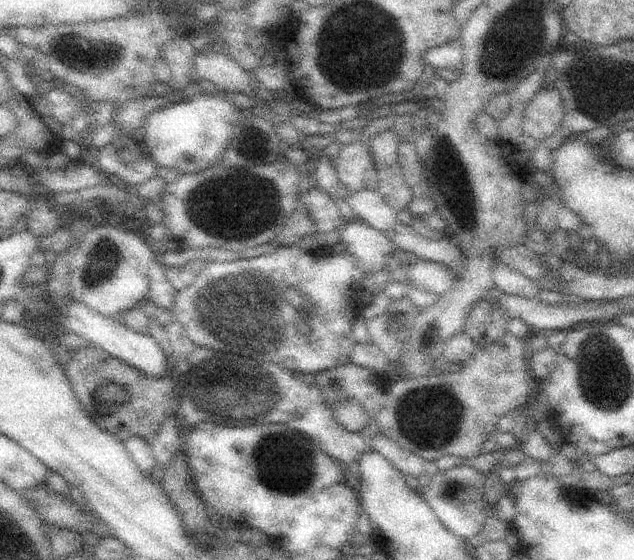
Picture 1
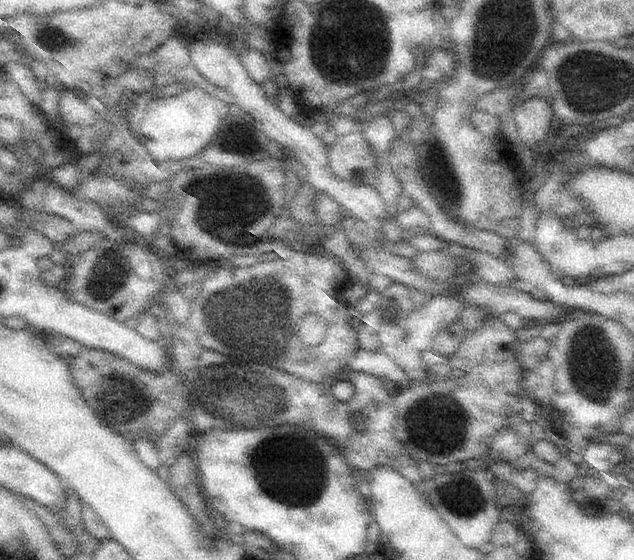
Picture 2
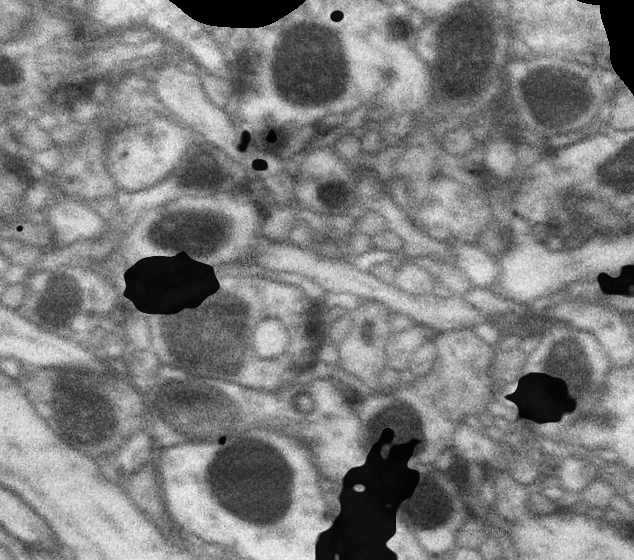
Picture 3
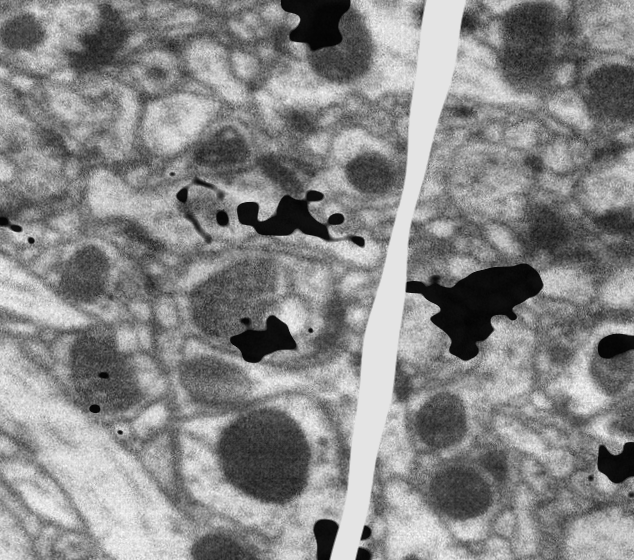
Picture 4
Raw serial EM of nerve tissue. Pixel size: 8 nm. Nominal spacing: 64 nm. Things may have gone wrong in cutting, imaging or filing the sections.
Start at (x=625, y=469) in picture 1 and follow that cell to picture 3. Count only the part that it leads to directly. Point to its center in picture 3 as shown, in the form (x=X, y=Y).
(x=574, y=474)

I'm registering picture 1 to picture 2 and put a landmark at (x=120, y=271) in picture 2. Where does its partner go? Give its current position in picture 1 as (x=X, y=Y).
(x=111, y=264)

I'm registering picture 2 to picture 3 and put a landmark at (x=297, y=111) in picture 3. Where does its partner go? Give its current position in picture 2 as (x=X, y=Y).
(x=333, y=86)

